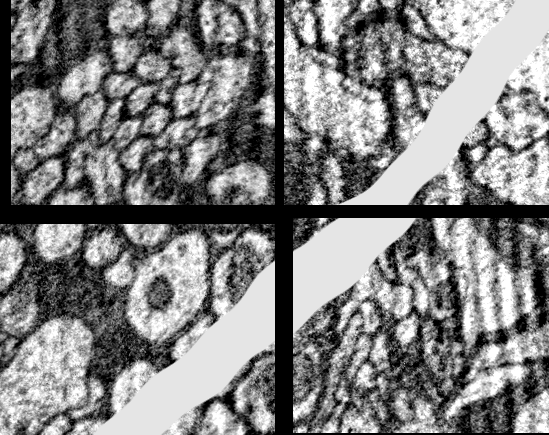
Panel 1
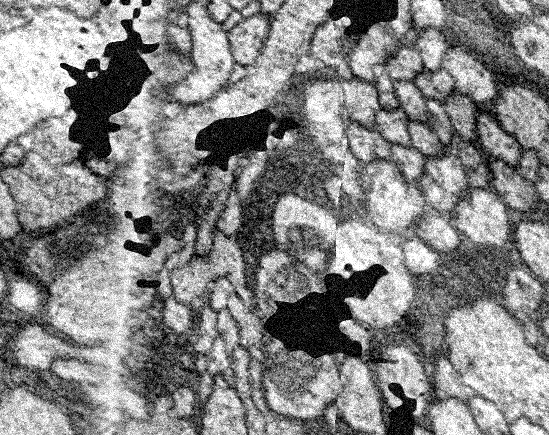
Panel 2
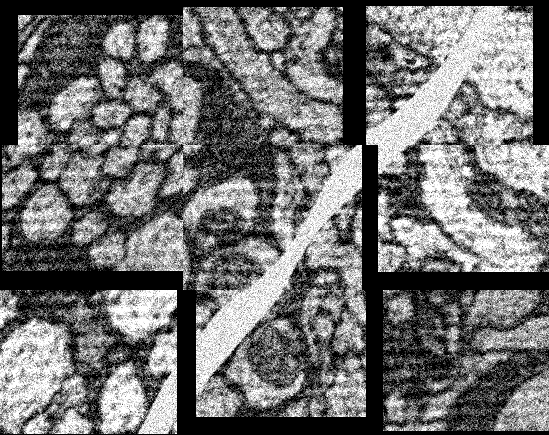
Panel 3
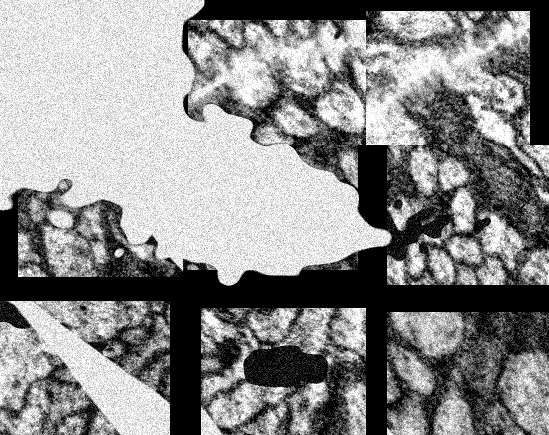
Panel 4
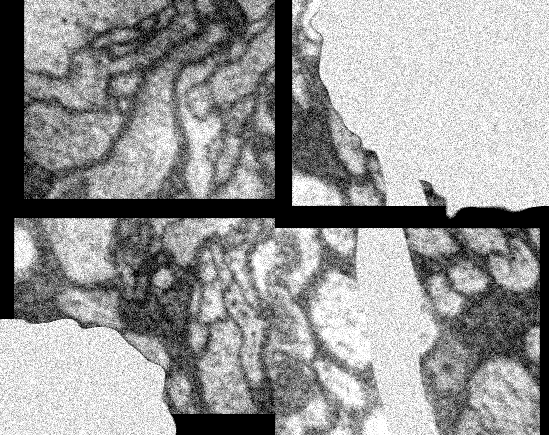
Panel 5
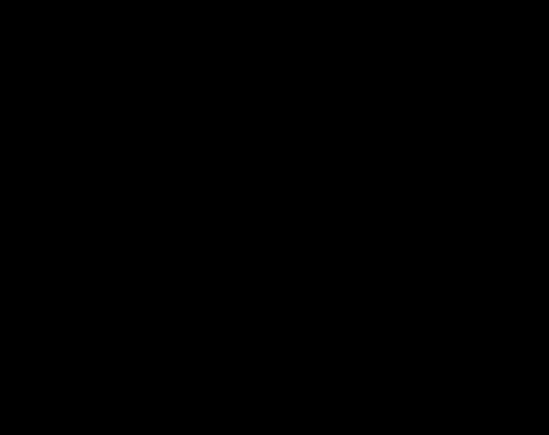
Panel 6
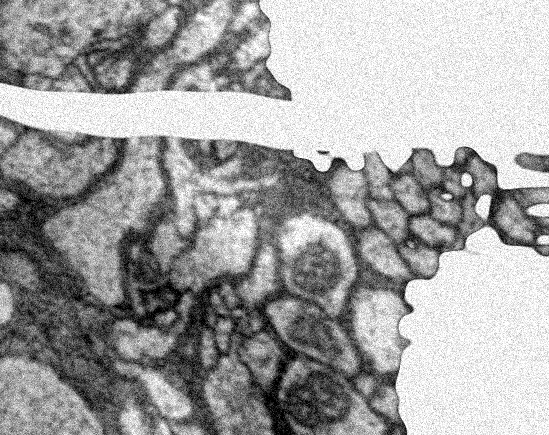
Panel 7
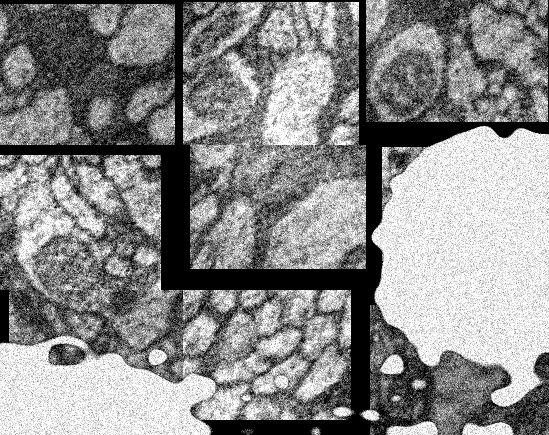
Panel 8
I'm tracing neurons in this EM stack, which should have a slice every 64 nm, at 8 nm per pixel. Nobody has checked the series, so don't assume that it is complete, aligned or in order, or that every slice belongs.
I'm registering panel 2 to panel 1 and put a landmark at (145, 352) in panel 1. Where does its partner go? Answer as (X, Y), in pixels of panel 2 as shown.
(388, 335)

